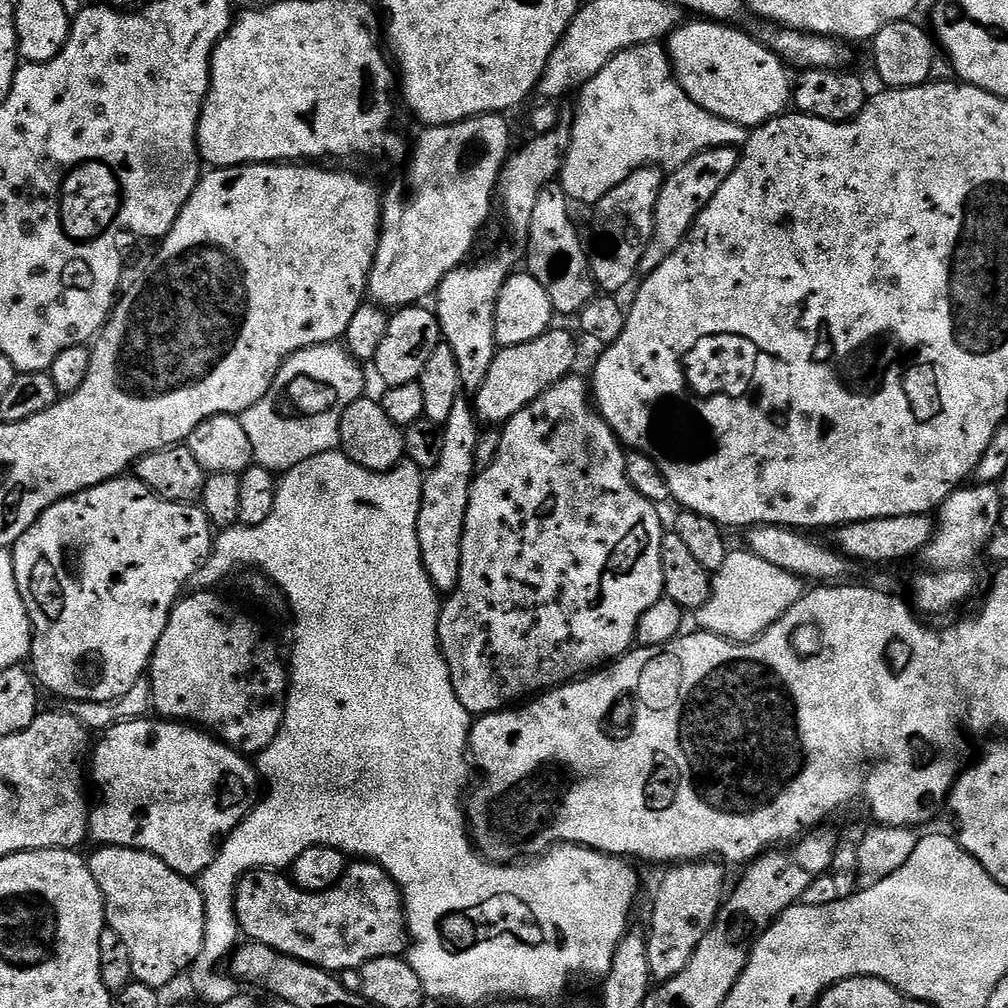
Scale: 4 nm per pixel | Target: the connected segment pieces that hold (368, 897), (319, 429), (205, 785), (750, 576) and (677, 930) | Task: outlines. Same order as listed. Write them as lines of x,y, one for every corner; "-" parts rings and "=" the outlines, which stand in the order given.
367,858
356,862
349,863
348,868
344,872
343,878
337,882
333,888
327,888
325,892
307,892
302,890
296,884
293,884
287,875
281,874
276,870
257,870
248,872
245,876
241,876
240,885
236,888
236,911
234,913
235,923
240,923
240,928
245,932
249,941
265,944
270,946
276,952
282,953
284,956
293,956
307,964
318,966
322,970
333,974
339,974
342,970
350,970
351,968
360,968
366,962
374,958
382,956
398,956
403,957
410,948
410,937
408,934
408,918
406,915
406,905
404,897
400,891
400,885
392,879
392,875
383,868
382,865
377,864
=
339,343
316,344
289,356
278,370
270,390
254,406
250,406
239,417
250,438
252,459
259,467
269,468
273,474
283,474
323,452
334,452
340,448
340,423
342,414
353,402
361,399
364,392
364,372
361,361
348,355
=
167,718
148,719
121,720
105,731
97,744
95,741
90,752
90,776
96,779
104,797
97,804
95,801
91,809
88,835
93,845
137,848
154,854
178,874
196,878
208,869
210,862
214,862
224,837
231,834
252,811
262,780
247,755
237,752
207,731
=
747,550
729,551
722,566
712,576
712,593
706,603
695,609
694,616
701,629
723,636
725,640
755,640
776,620
788,613
806,591
803,579
778,566
770,566
=
676,862
665,871
669,872
652,896
652,929
646,932
653,981
663,982
680,974
715,922
726,896
723,867
720,862

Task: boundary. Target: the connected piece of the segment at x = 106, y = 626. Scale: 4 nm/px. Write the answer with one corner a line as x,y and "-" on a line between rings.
135,478
107,480
98,486
88,488
85,492
67,496
66,499
59,500
57,504
45,510
10,549
14,562
14,578
18,582
22,602
32,623
30,668
37,685
45,693
48,691
56,696
65,696
65,701
68,702
85,700
110,703
122,698
135,682
149,671
152,655
158,646
158,638
162,638
162,630
166,630
168,615
175,608
176,601
181,599
180,584
186,583
204,563
209,563
213,543
214,525
209,522
203,507
163,500
161,496
148,489
141,480

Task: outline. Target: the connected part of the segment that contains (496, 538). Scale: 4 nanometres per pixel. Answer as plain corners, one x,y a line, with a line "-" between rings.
569,374
550,386
506,421
500,432
500,445
494,462
473,479
462,534
460,581
443,601
436,631
440,636
440,650
450,670
454,694
458,694
458,702
462,702
462,706
466,706
473,717
503,712
525,698
559,688
562,684
599,669
605,662
615,661
633,647
636,627
642,614
646,614
646,610
650,610
650,606
654,606
654,602
664,596
662,538
666,528
660,525
660,516
656,512
659,512
657,505
642,498
642,494
630,486
630,478
626,478
625,445
621,444
612,433
612,427
597,412
595,403
590,399
589,385
585,381
583,384
576,374

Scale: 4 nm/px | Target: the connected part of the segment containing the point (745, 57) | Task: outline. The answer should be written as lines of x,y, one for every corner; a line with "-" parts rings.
707,18
693,19
693,24
681,23
672,29
666,40
666,51
672,61
672,72
680,83
680,89
702,110
717,116
719,120
728,120
731,124
755,130
776,116
789,111
792,98
793,81
788,80
789,69
779,56
772,53
766,43
759,44
752,36
739,32
736,26
724,22
713,22

